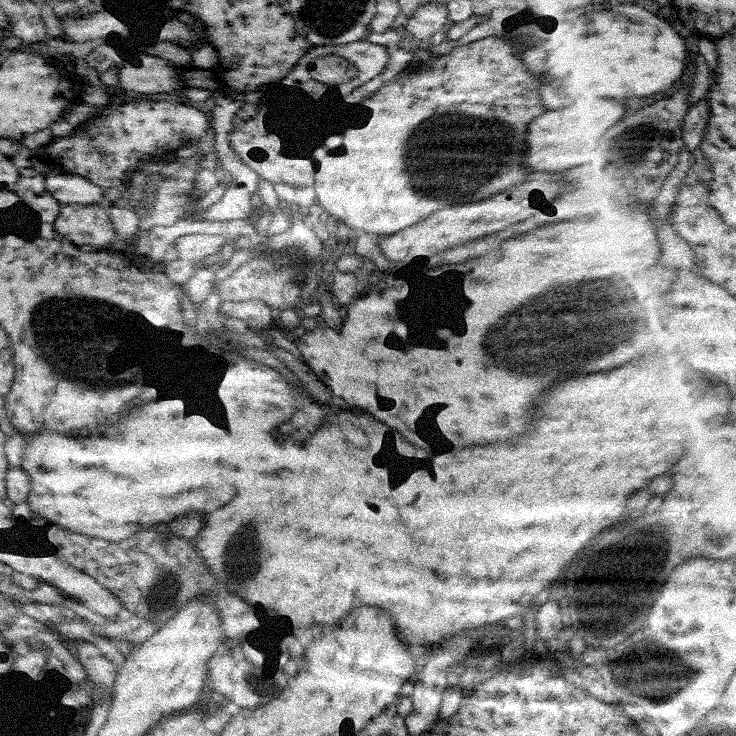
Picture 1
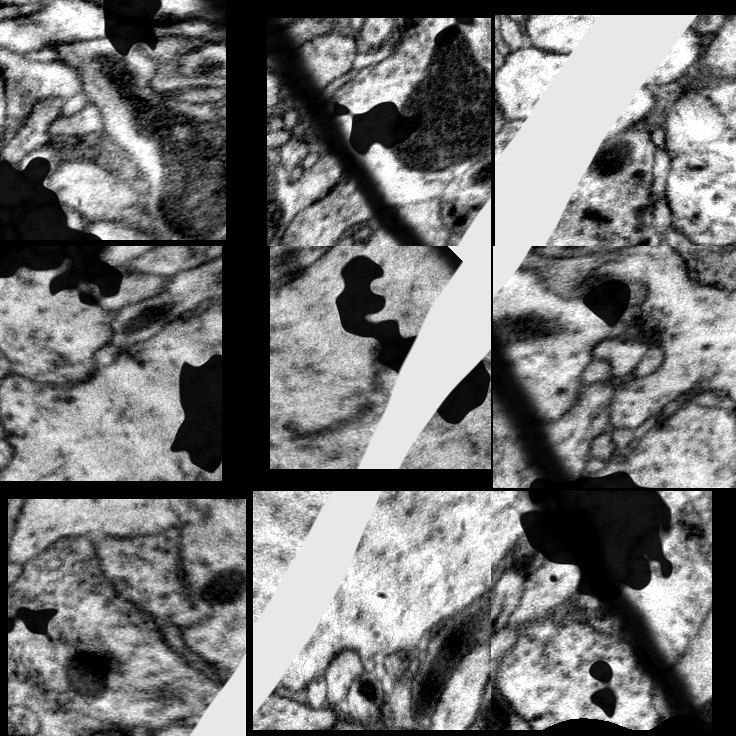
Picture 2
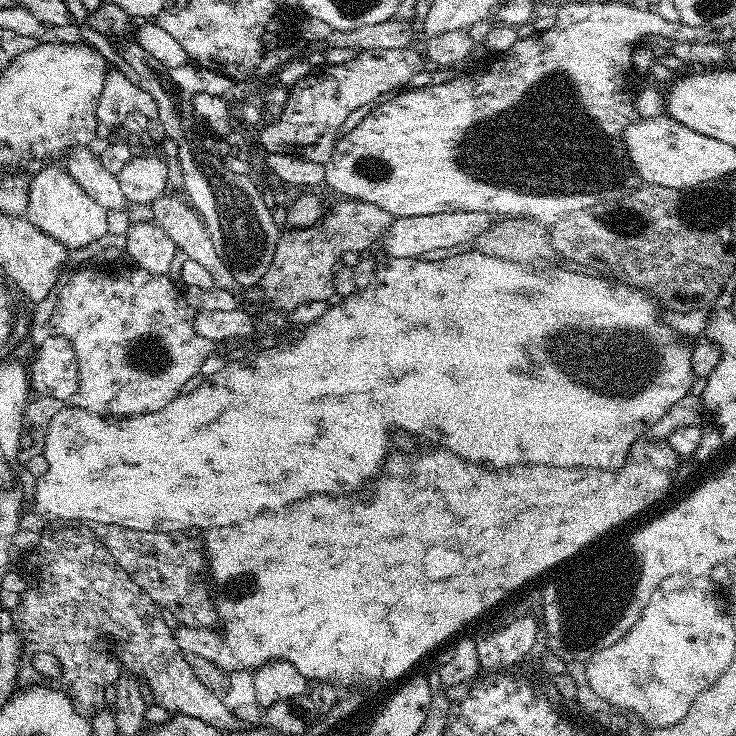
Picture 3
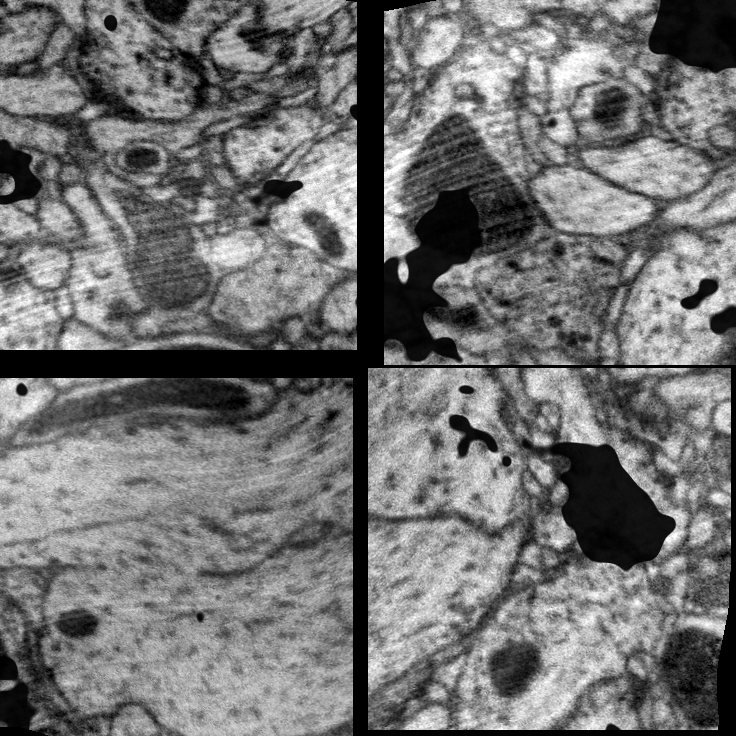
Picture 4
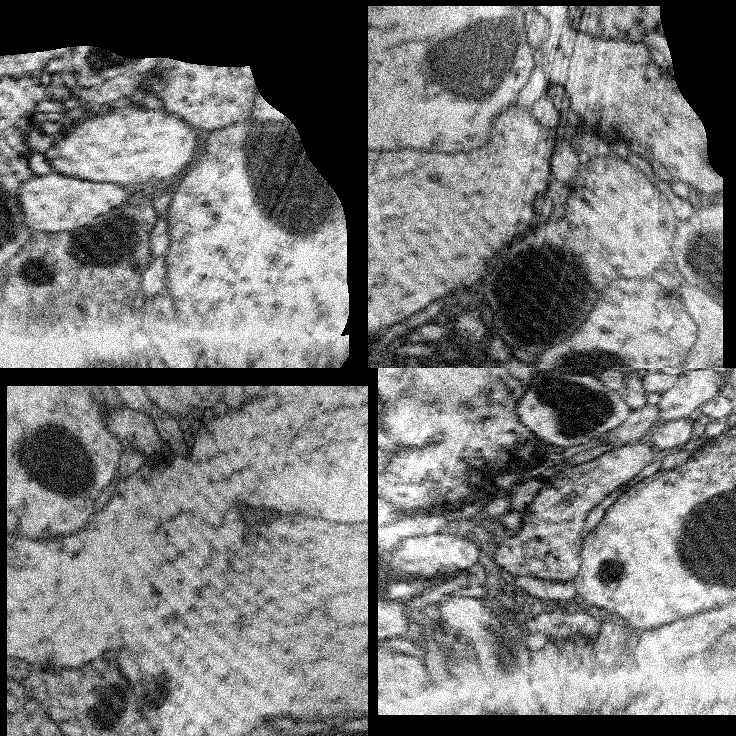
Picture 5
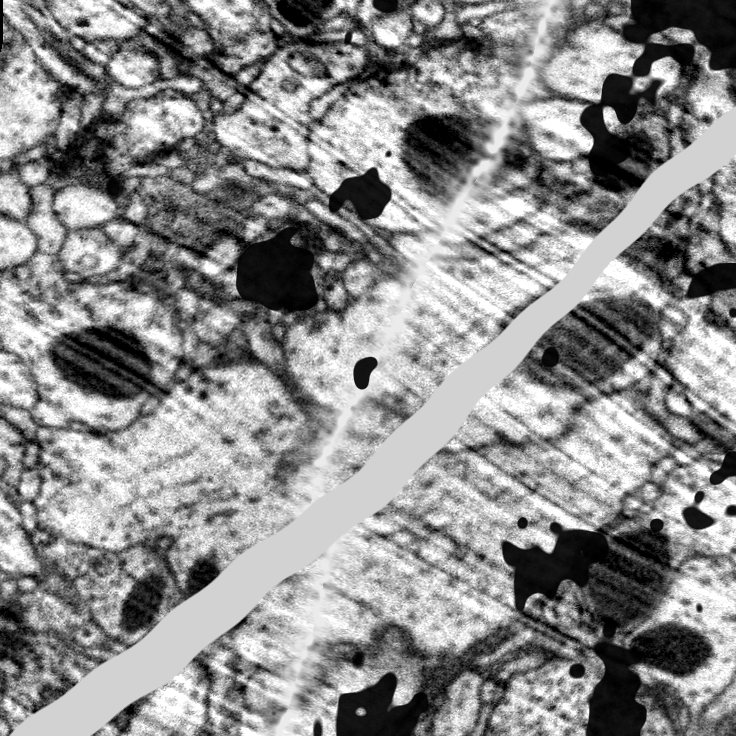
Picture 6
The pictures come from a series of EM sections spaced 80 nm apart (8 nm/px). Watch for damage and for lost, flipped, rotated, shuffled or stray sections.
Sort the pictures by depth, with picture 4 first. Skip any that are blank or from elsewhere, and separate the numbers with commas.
4, 2, 3, 5, 6, 1

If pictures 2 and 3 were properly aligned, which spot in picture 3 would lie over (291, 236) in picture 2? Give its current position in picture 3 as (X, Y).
(287, 257)

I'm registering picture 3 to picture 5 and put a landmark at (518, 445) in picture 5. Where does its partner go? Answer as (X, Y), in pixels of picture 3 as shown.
(293, 21)

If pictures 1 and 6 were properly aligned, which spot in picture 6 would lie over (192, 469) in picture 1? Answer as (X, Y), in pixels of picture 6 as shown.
(176, 487)

